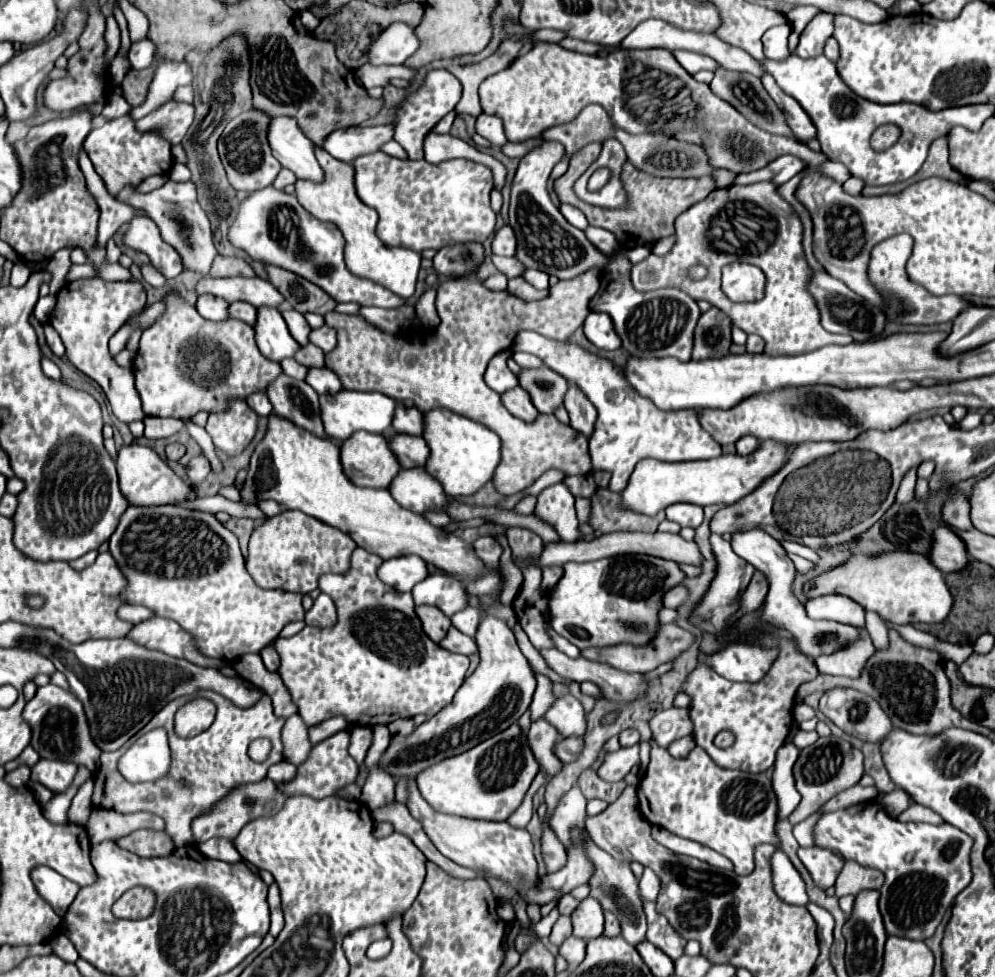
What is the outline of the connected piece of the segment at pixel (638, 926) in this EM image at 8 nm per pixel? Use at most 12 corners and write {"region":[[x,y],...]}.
{"region":[[593,841],[591,897],[613,911],[633,947],[647,921],[637,877]]}

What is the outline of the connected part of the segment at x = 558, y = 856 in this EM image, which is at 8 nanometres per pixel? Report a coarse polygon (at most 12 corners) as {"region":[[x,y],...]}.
{"region":[[551,827],[543,831],[541,847],[549,873],[567,861],[563,843]]}

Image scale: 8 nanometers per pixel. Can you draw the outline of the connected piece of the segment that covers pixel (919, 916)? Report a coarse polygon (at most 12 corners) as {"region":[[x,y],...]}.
{"region":[[877,799],[823,813],[817,847],[883,871],[889,935],[931,937],[973,839]]}

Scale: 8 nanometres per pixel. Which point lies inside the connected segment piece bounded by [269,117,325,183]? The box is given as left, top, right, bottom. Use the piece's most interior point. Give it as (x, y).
(293, 148)

